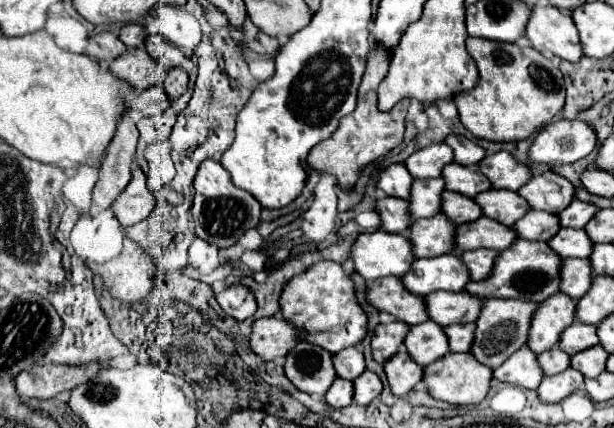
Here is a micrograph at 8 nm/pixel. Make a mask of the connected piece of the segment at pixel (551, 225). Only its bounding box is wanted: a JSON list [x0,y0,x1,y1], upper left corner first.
[513,209,561,241]

